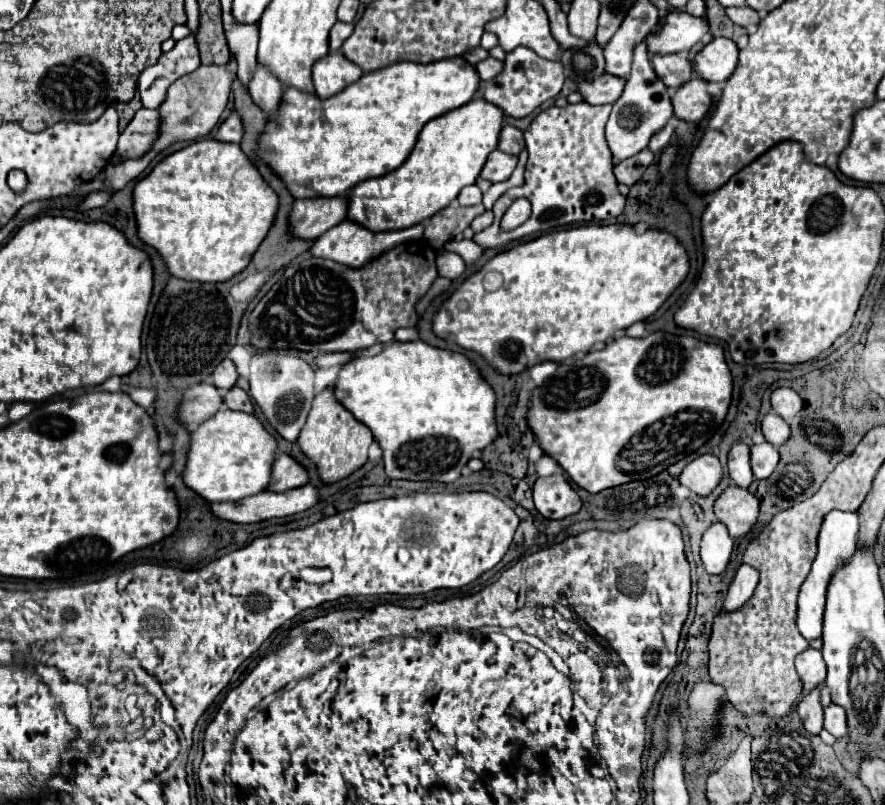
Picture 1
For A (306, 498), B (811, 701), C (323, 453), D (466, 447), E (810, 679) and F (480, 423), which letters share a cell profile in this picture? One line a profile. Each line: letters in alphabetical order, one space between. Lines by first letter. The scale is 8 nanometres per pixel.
A
B
C
D F
E

